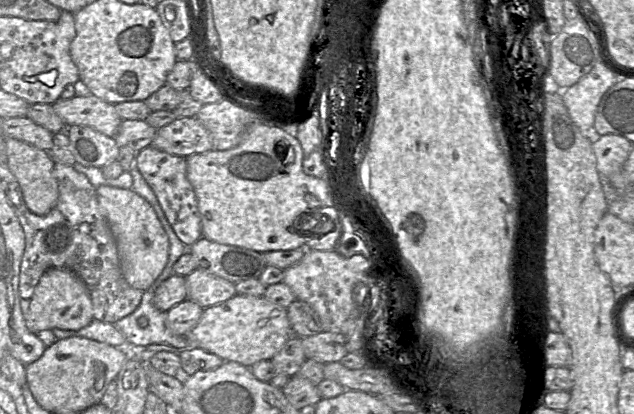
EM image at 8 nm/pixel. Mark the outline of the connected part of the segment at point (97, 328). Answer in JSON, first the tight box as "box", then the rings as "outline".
{"box":[52,319,126,348],"outline":[[[93,319],[89,325],[77,331],[54,328],[52,329],[52,332],[57,340],[71,336],[79,336],[106,343],[116,348],[124,348],[126,345],[125,337],[113,324],[104,323],[95,319]]]}

